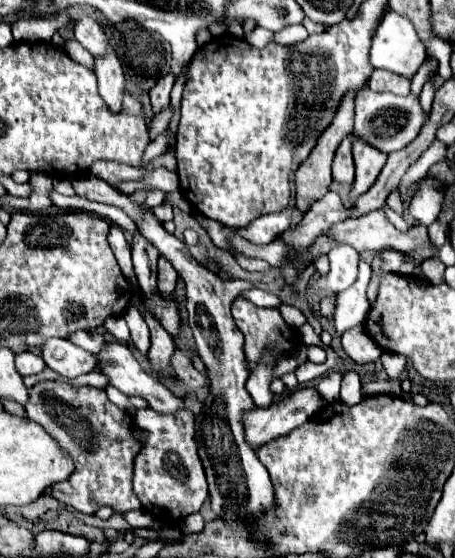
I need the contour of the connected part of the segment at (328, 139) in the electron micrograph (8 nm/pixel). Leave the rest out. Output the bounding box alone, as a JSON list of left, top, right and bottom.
[297,90,355,212]

